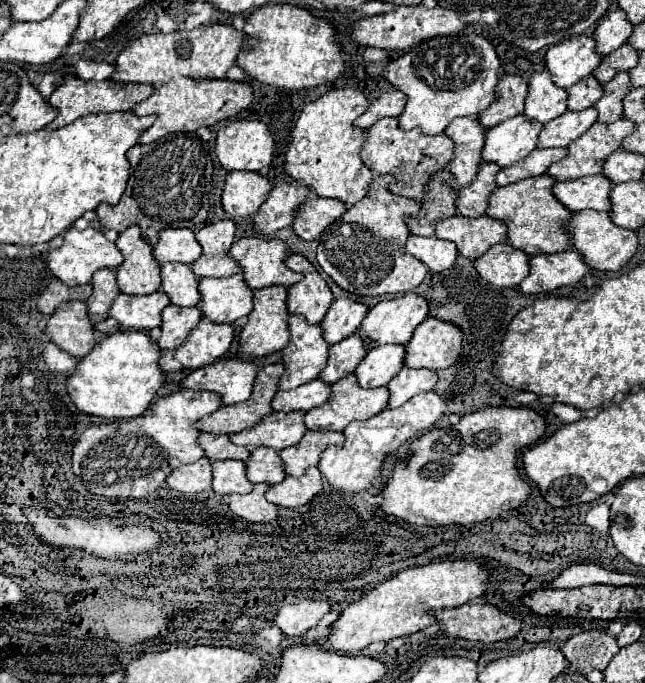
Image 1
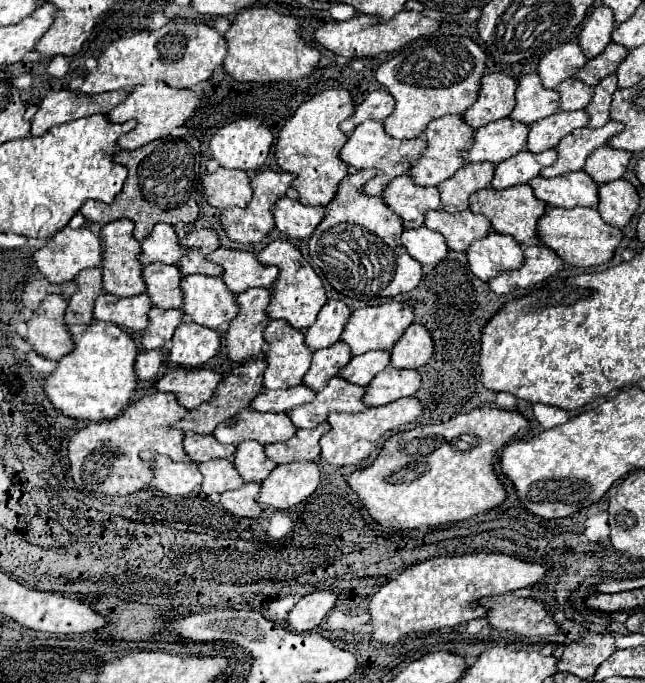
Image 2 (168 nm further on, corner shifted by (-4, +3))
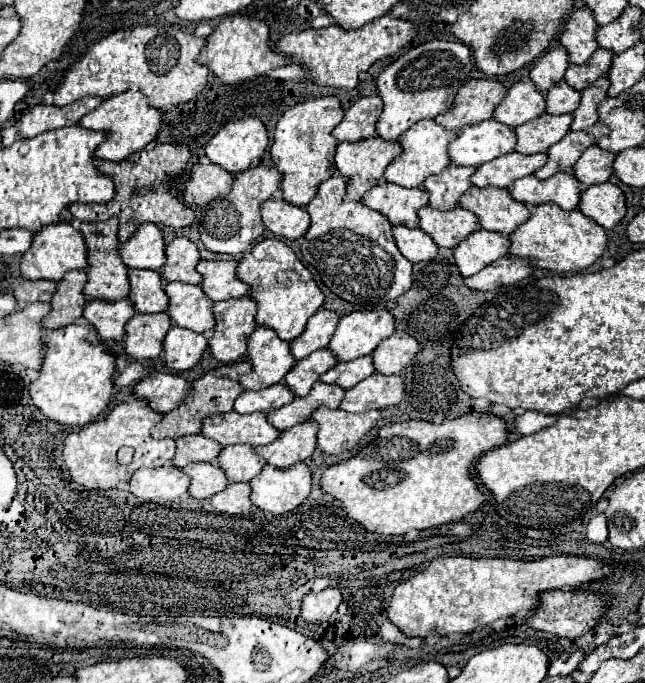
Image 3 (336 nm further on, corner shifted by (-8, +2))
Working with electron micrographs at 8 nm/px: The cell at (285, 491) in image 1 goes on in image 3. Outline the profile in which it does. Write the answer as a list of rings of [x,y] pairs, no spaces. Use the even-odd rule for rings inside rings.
[[[303,463],[287,469],[265,465],[251,485],[251,503],[273,515],[285,515],[305,501],[311,491],[311,471]]]

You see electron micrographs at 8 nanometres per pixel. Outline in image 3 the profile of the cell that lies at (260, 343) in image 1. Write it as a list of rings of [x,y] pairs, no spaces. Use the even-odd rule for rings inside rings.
[[[249,297],[227,299],[213,305],[215,333],[209,339],[211,355],[221,363],[233,363],[245,355],[247,339],[257,327],[255,301]]]

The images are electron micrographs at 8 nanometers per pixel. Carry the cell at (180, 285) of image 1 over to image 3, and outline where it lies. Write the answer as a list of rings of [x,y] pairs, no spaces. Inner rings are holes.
[[[129,269],[129,287],[129,301],[133,303],[135,313],[161,313],[167,309],[169,299],[157,271]]]

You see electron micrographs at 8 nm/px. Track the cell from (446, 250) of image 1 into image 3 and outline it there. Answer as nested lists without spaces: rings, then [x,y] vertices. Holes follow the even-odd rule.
[[[397,225],[393,227],[393,237],[395,237],[395,245],[397,249],[403,253],[405,259],[409,259],[411,263],[419,263],[419,261],[429,261],[431,257],[437,255],[437,245],[435,241],[421,231],[419,227],[403,227]]]

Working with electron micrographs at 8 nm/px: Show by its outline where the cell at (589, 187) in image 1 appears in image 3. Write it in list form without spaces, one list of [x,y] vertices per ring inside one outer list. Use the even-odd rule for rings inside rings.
[[[555,173],[549,179],[537,179],[535,175],[527,175],[515,181],[509,187],[513,199],[525,205],[541,205],[555,203],[565,211],[571,211],[579,203],[579,183],[571,173]]]

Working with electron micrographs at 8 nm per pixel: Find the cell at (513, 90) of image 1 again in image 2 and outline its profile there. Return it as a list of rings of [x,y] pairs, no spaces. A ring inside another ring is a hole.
[[[503,72],[485,74],[481,80],[479,100],[469,108],[469,112],[463,114],[463,120],[477,130],[489,122],[507,118],[515,104],[515,90],[517,80],[511,76]]]

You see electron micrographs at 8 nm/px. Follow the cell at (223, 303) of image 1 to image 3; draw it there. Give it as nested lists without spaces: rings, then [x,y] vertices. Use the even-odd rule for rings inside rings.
[[[165,283],[165,293],[169,297],[169,317],[179,327],[203,333],[215,327],[211,313],[213,301],[205,299],[205,293],[199,285],[187,283]]]

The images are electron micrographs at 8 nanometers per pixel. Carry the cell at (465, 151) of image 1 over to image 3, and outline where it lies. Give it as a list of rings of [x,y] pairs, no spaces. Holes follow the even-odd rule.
[[[425,119],[419,121],[417,125],[413,125],[409,131],[405,131],[397,143],[401,145],[403,153],[401,157],[397,157],[397,161],[393,161],[389,165],[389,169],[385,169],[385,181],[387,183],[397,183],[401,187],[421,187],[423,181],[429,175],[439,173],[441,169],[445,169],[449,165],[449,155],[447,155],[447,145],[455,139],[457,135],[445,127],[441,127],[439,123],[435,123],[433,119]]]

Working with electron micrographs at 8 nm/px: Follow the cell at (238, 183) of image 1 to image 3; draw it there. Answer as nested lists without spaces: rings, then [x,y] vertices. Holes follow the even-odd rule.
[[[197,163],[189,167],[189,179],[183,189],[185,201],[205,205],[215,197],[225,197],[231,189],[233,175],[215,163]]]

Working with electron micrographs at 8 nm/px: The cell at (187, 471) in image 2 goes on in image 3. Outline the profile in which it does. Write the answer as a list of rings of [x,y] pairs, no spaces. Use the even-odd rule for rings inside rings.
[[[171,465],[157,469],[141,467],[129,479],[129,493],[133,493],[143,501],[153,501],[153,499],[173,501],[183,493],[187,493],[187,489],[189,489],[189,477],[181,469]]]

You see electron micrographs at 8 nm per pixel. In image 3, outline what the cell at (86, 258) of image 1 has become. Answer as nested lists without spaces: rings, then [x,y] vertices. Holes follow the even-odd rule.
[[[53,223],[45,229],[39,229],[37,235],[33,235],[33,243],[29,251],[21,257],[21,275],[25,279],[51,279],[59,281],[63,273],[71,269],[85,269],[87,267],[87,249],[81,233],[71,223]]]

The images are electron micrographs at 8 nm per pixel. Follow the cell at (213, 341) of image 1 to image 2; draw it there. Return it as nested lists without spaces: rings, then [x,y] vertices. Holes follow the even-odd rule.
[[[183,322],[171,342],[169,358],[177,366],[197,368],[211,360],[221,348],[221,334],[211,328],[203,328],[201,324]]]

